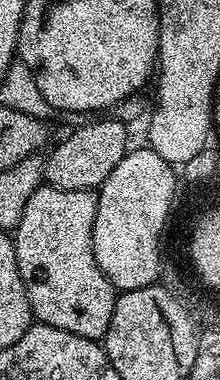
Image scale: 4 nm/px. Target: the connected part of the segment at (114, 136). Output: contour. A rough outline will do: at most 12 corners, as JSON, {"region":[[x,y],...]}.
{"region":[[116,118],[85,121],[44,158],[44,180],[96,190],[130,149]]}

